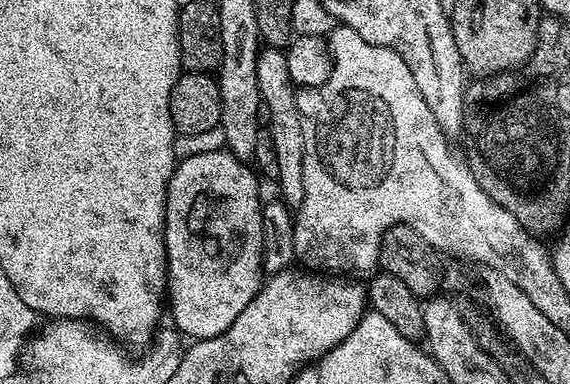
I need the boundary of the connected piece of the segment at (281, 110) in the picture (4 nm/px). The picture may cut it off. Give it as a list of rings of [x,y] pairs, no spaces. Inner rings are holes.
[[[264,46],[257,57],[257,89],[263,98],[265,130],[273,137],[277,152],[277,186],[281,199],[298,209],[305,197],[305,133],[301,133],[301,113],[297,109],[297,88],[289,77],[287,53],[282,47]]]

